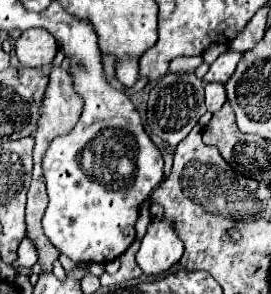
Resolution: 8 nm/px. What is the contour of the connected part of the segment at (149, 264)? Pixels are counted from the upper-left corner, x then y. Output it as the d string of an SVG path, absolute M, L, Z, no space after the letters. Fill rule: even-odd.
M165 218L153 220L137 252L137 264L141 266L143 274L157 276L169 272L179 262L181 256L183 256L183 242L173 232L171 220Z

